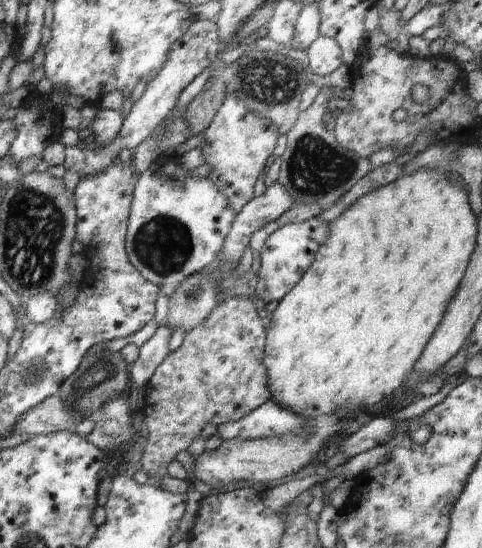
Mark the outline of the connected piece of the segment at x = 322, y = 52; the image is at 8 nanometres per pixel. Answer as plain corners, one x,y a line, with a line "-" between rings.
319,35
306,51
309,70
315,78
327,76
343,64
342,50
333,38

